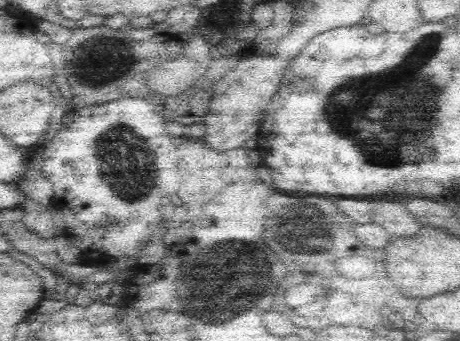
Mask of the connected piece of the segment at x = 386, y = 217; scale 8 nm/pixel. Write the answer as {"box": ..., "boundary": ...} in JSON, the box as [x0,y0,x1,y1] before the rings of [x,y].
{"box":[373,201,423,239],"boundary":[[[373,201],[374,223],[387,229],[395,238],[409,239],[417,237],[423,226],[406,207],[389,201]]]}

